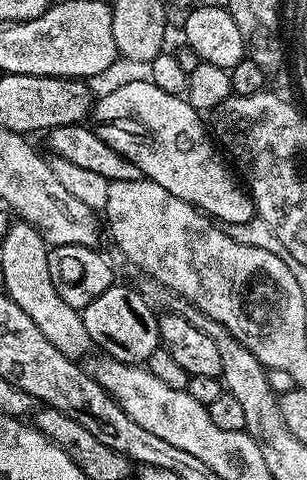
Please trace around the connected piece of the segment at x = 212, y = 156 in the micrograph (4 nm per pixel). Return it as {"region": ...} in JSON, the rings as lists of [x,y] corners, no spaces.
{"region":[[[141,79],[107,92],[92,104],[91,119],[97,122],[97,136],[139,167],[144,178],[163,185],[171,197],[187,201],[218,224],[251,222],[255,217],[252,198],[235,178],[230,164],[217,156],[218,148],[205,143],[202,116],[194,111],[188,98],[163,93],[154,83]]]}

